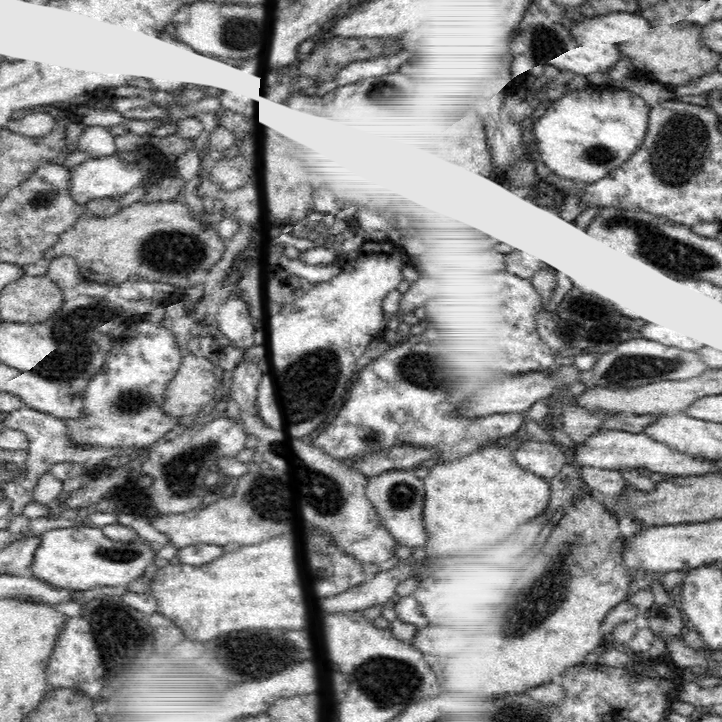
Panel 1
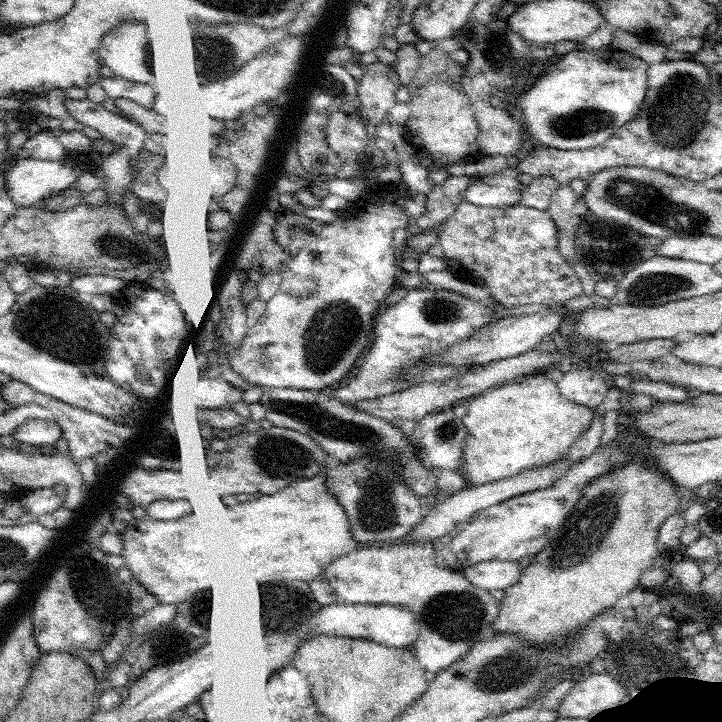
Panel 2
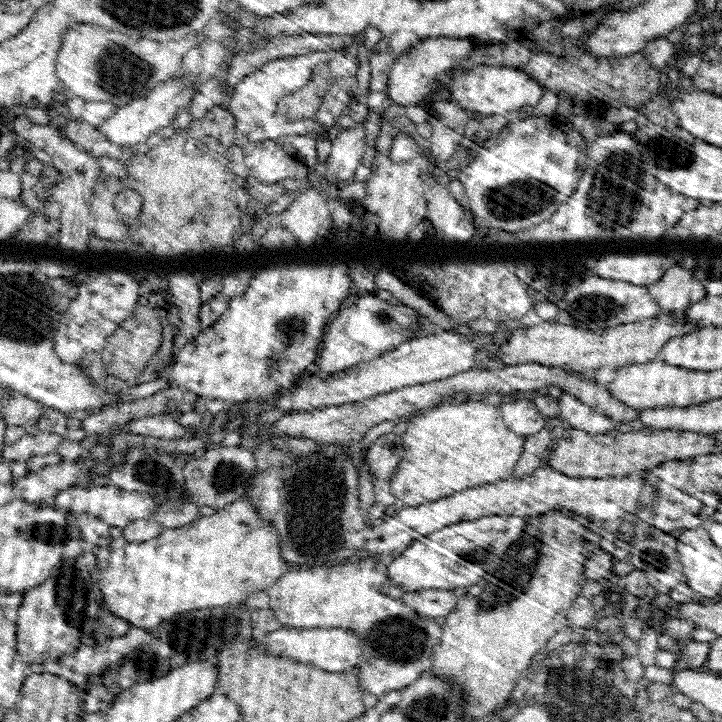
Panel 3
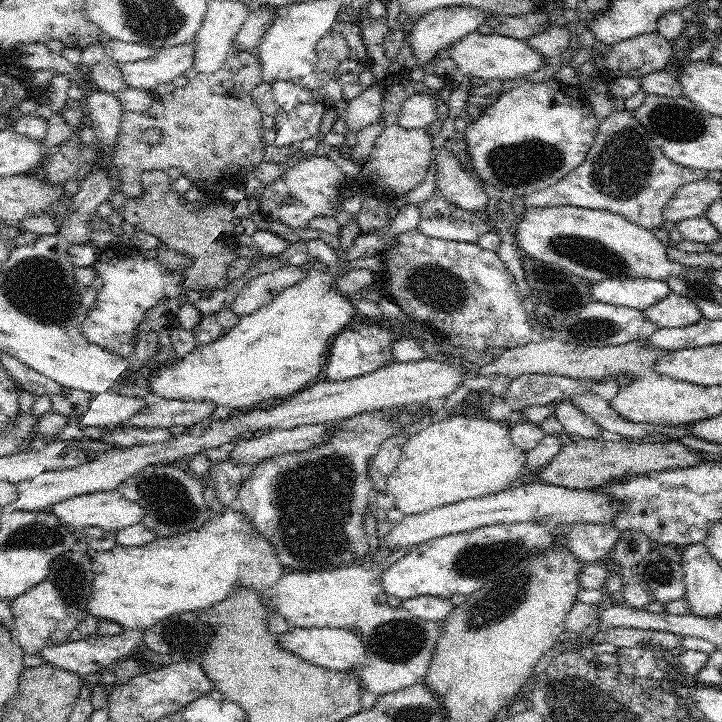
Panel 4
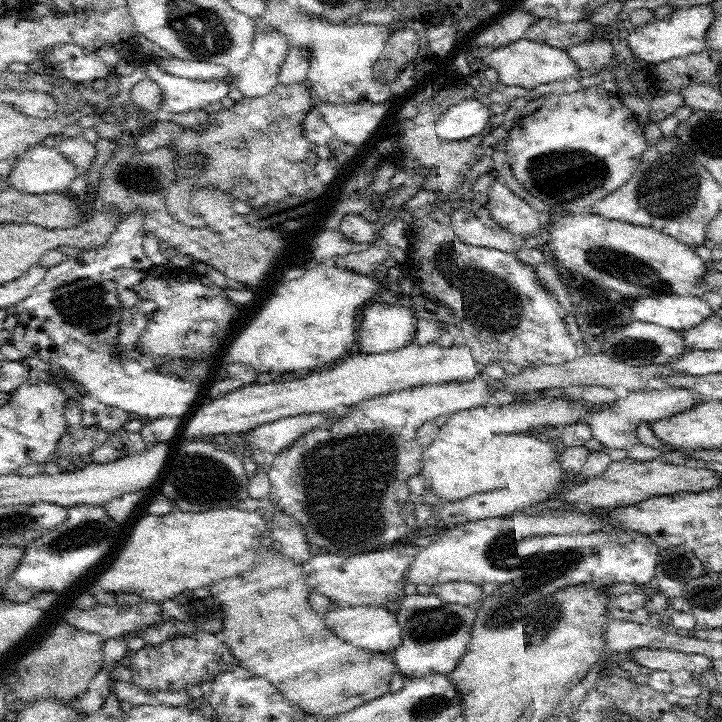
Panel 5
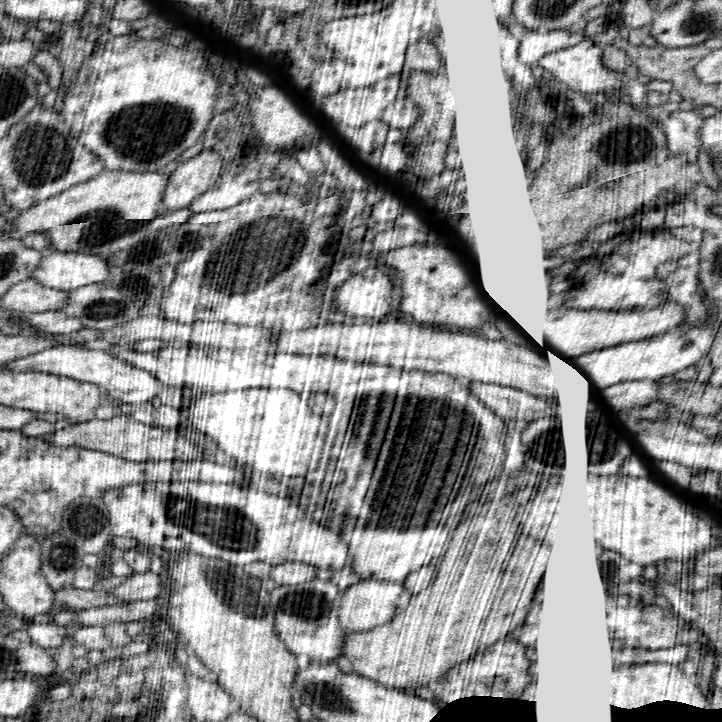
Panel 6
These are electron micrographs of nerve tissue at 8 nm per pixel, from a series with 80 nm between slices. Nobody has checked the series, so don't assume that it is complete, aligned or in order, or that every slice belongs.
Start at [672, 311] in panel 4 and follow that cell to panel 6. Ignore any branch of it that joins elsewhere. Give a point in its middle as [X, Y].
[25, 298]

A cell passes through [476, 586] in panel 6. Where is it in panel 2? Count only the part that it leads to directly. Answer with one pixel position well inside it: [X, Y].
[363, 688]

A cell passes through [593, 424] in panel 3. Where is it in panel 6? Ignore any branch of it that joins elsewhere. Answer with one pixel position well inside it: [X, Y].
[126, 383]

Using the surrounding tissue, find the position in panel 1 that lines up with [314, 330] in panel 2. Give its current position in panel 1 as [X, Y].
[288, 381]

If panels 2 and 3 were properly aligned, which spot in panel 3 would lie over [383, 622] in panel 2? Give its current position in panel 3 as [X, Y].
[323, 647]

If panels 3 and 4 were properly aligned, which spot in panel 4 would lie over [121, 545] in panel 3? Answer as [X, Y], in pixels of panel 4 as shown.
[122, 547]

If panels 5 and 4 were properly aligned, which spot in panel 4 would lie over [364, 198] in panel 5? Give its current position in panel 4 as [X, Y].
[330, 226]

